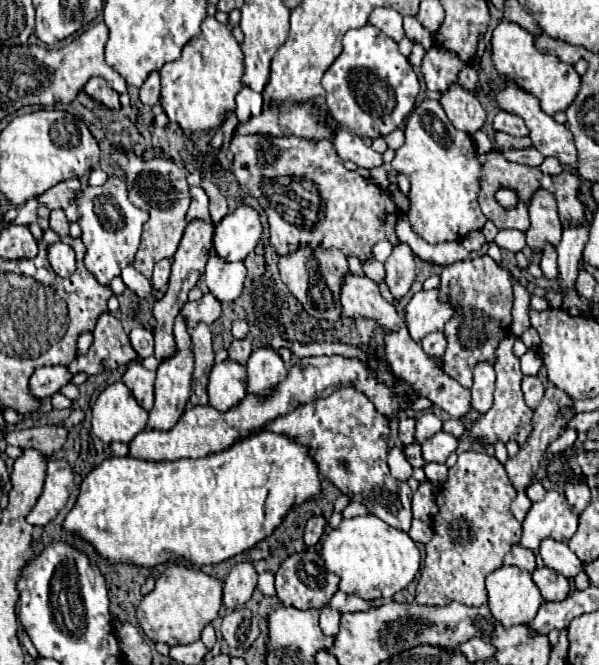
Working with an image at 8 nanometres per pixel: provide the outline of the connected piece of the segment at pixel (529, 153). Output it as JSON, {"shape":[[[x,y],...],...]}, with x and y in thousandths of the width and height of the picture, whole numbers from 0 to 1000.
{"shape":[[[880,221],[880,224],[853,224],[853,227],[836,227],[840,236],[853,245],[873,245],[873,248],[903,248],[907,245],[907,233],[893,224],[893,221]]]}

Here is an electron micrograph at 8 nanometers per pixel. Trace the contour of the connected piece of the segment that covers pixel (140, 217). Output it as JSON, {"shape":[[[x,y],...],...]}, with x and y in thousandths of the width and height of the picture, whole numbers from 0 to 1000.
{"shape":[[[182,266],[169,281],[139,281],[129,296],[132,314],[132,341],[135,341],[135,362],[142,365],[142,402],[159,414],[159,420],[182,432],[189,417],[202,411],[205,402],[222,395],[225,377],[235,359],[235,341],[245,332],[245,317],[225,311],[215,302],[209,272],[195,266]]]}

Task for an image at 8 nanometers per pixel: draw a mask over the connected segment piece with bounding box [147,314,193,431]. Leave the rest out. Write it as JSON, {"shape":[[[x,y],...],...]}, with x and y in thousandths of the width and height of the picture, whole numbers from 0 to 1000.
{"shape":[[[301,472],[292,477],[289,501],[292,513],[295,513],[295,531],[285,540],[275,540],[265,555],[262,555],[262,570],[259,570],[259,609],[249,618],[249,645],[259,648],[282,648],[285,642],[292,642],[292,636],[299,633],[299,627],[309,618],[309,606],[316,603],[316,591],[319,591],[319,558],[322,558],[322,531],[319,531],[319,513],[316,513],[316,501],[309,492],[309,483]]]}

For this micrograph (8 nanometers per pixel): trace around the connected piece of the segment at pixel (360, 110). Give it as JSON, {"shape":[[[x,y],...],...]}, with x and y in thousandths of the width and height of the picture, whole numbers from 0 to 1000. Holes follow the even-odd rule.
{"shape":[[[623,38],[579,47],[573,77],[539,113],[543,155],[549,173],[596,206],[633,209],[669,194],[693,164],[699,143],[699,119],[683,89],[666,80],[663,65]],[[656,137],[656,164],[653,164]]]}

